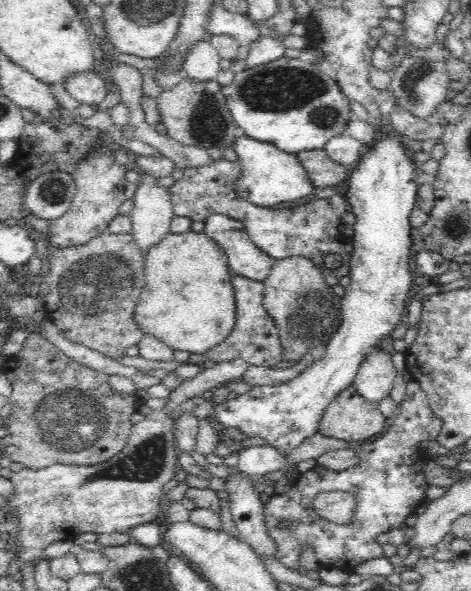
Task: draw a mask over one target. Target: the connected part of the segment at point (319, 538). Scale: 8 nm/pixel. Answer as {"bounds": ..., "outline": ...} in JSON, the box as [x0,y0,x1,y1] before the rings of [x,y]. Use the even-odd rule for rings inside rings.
{"bounds":[264,378,443,573],"outline":[[[407,378],[406,396],[399,406],[399,412],[391,420],[382,437],[369,443],[353,445],[354,452],[358,457],[356,466],[341,471],[316,466],[302,474],[297,481],[294,481],[293,487],[286,494],[273,495],[269,498],[264,509],[265,523],[268,531],[270,531],[270,537],[278,545],[275,558],[281,563],[295,570],[300,566],[298,550],[305,545],[310,545],[315,550],[321,567],[336,568],[345,573],[353,572],[363,562],[384,557],[383,546],[376,541],[376,538],[390,532],[390,530],[400,529],[400,524],[414,513],[416,507],[423,504],[427,498],[426,490],[430,484],[426,481],[426,475],[424,475],[422,468],[424,468],[429,457],[422,444],[426,444],[430,440],[436,441],[443,423],[432,413],[430,402],[422,388],[409,378]],[[336,491],[354,495],[354,502],[356,503],[354,514],[352,514],[350,522],[346,522],[346,524],[336,524],[322,518],[313,506],[313,500],[318,494]]]}

